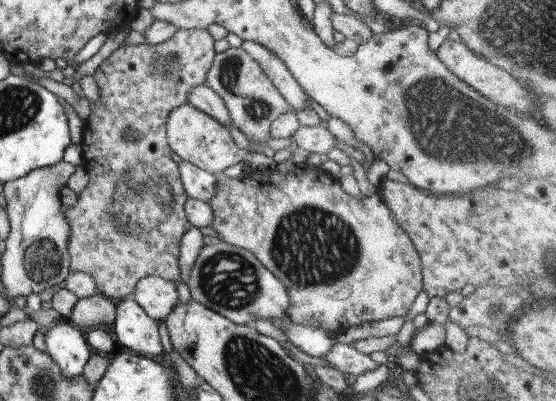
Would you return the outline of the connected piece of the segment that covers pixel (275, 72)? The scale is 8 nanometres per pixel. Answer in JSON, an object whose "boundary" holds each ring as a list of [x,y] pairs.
{"boundary":[[[242,40],[240,48],[245,51],[255,63],[259,64],[261,71],[271,80],[276,90],[285,98],[293,110],[303,109],[307,106],[306,93],[293,79],[285,64],[272,51],[254,41]]]}

